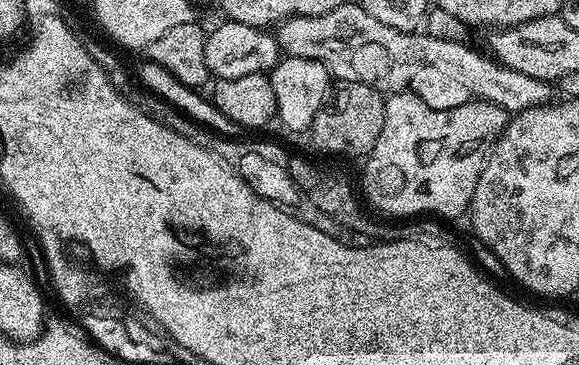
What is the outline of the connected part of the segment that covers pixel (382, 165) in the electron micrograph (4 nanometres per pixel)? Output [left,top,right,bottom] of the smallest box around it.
[364,92,507,220]

